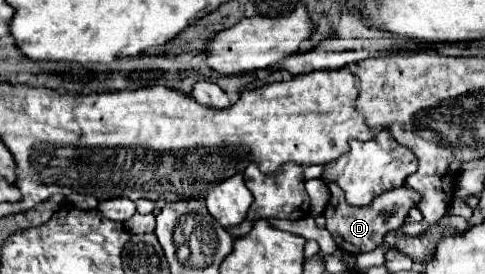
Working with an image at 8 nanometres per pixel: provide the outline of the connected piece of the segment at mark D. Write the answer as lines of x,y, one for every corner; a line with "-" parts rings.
335,182
329,184
329,190
331,190
331,200
329,200
329,206
323,212
323,216
327,220
327,230
331,230
337,246
341,250
349,252
349,254
369,252
369,250
375,250
377,246
381,246
383,238
389,232
393,232
395,228
399,228
407,220
409,210
415,208
421,202
421,194
419,192
415,192
409,186
401,186
401,188
395,188
395,190
379,194
365,208
353,208
353,206
349,206
345,202
345,194
343,194
343,190

